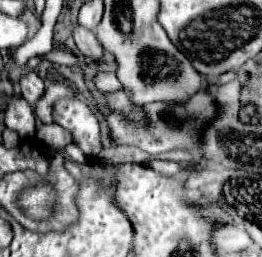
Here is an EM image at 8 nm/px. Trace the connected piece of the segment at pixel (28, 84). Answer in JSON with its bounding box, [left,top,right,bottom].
[20,72,46,106]

